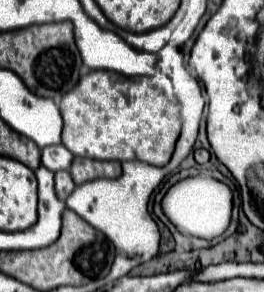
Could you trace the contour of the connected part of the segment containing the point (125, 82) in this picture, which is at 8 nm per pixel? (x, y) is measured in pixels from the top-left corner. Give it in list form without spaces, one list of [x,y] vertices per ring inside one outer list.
[[[90,71],[70,89],[60,101],[60,113],[64,119],[62,145],[70,149],[72,155],[88,159],[114,159],[114,161],[146,161],[150,165],[166,165],[172,157],[176,137],[180,133],[180,113],[178,101],[172,93],[172,83],[166,75],[154,77],[124,77],[114,71]]]

